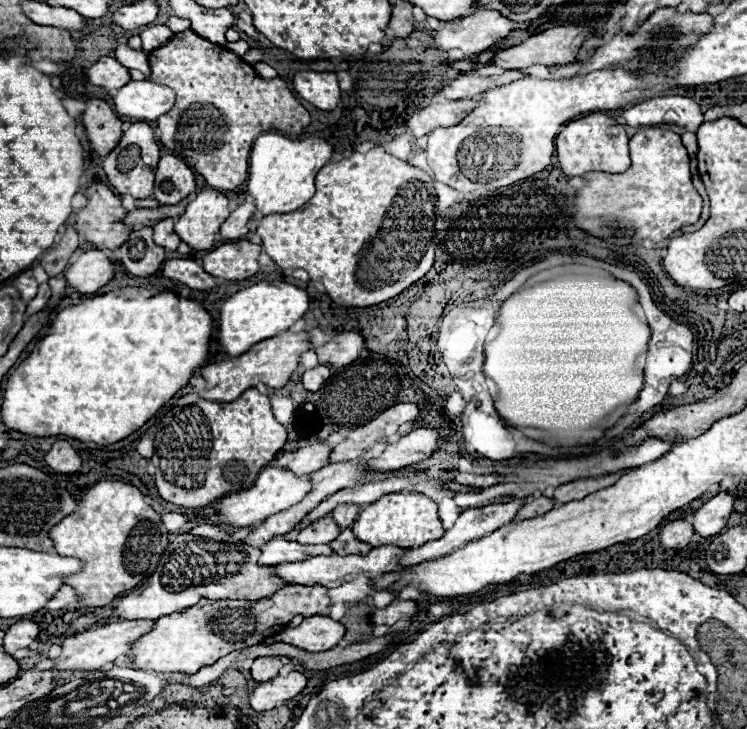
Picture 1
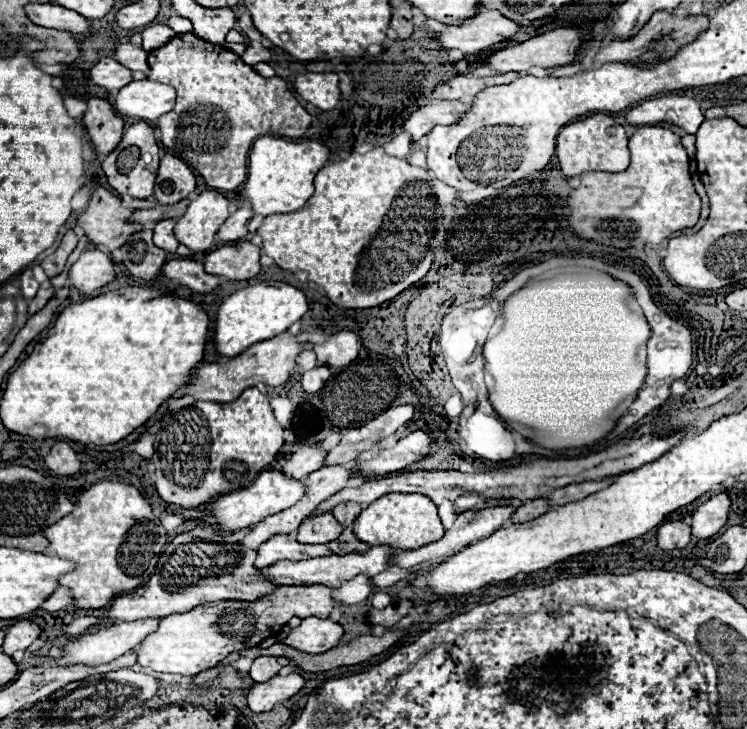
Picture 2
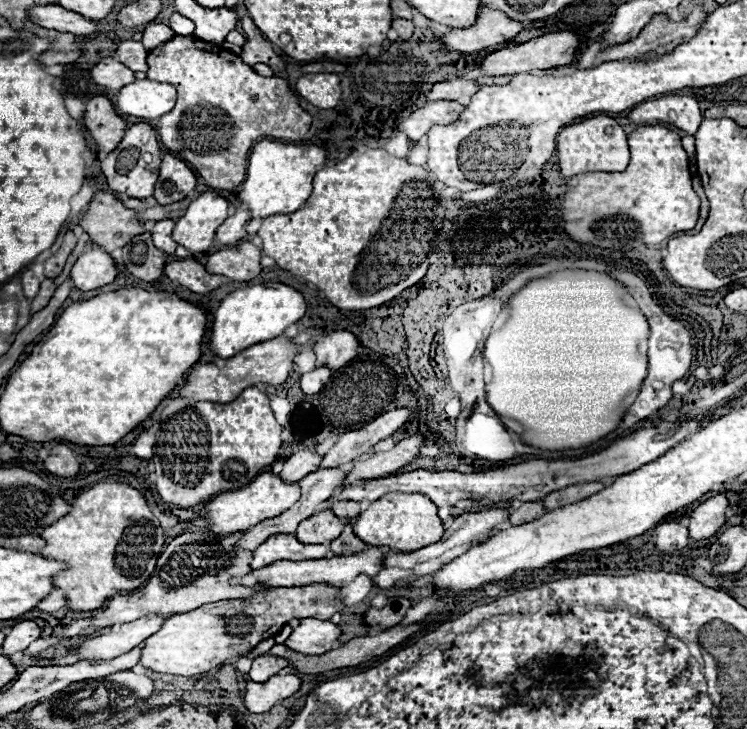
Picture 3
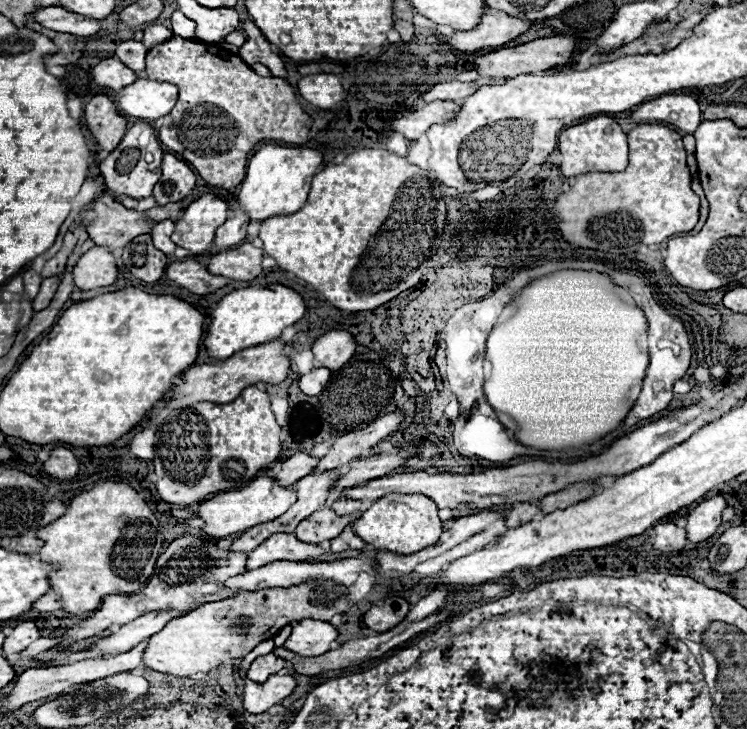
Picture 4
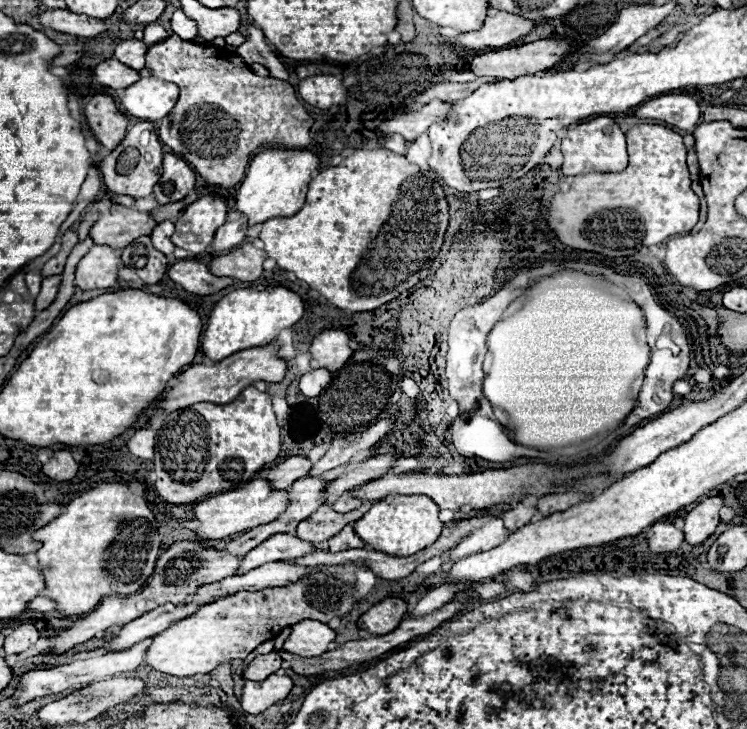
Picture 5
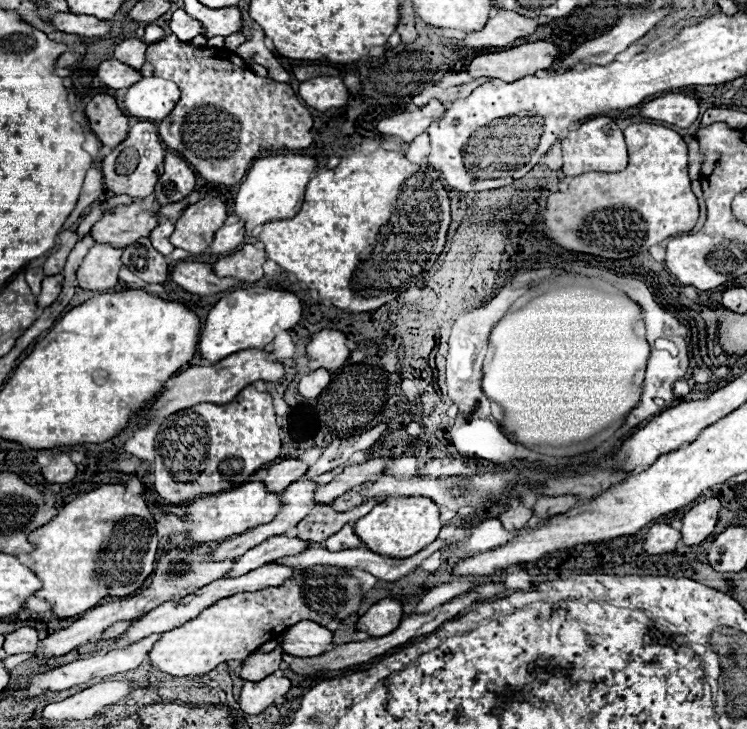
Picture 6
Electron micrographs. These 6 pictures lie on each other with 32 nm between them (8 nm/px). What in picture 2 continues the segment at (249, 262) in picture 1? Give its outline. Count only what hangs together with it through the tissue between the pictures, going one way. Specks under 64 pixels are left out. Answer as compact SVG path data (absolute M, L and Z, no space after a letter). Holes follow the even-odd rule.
M240 240L206 254L204 268L208 274L224 276L228 280L248 280L260 272L260 250L260 246Z

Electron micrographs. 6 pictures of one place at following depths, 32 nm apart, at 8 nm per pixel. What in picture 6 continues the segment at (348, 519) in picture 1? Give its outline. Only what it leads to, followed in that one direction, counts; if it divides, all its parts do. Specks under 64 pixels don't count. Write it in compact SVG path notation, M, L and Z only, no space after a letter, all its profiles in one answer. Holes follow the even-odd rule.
M346 492L344 496L340 496L340 498L336 498L334 502L332 502L332 508L336 508L336 512L348 512L348 510L352 510L352 508L356 508L356 506L360 506L364 502L364 498L358 494L358 492Z

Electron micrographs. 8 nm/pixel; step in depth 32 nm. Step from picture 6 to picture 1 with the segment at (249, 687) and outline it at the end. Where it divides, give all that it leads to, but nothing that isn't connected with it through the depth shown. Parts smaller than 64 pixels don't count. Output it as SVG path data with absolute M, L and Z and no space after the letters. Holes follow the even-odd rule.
M290 672L288 676L276 676L268 682L262 682L258 688L252 690L250 704L256 712L272 710L286 700L294 698L306 688L306 676L302 672Z

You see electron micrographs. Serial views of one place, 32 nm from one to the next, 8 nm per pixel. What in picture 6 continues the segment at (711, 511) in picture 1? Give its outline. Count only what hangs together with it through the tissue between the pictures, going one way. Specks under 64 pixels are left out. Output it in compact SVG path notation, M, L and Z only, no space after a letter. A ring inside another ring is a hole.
M706 498L704 502L696 504L692 510L688 510L682 518L682 542L688 546L700 544L706 540L718 522L718 510L722 508L718 498Z

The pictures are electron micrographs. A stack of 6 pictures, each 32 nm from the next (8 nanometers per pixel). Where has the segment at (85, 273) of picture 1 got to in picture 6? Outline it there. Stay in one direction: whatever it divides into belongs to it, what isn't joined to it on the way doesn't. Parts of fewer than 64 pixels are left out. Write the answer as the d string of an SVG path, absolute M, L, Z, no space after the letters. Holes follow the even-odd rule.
M94 244L82 260L76 278L84 290L106 290L116 286L118 270L122 268L122 250L108 244Z

